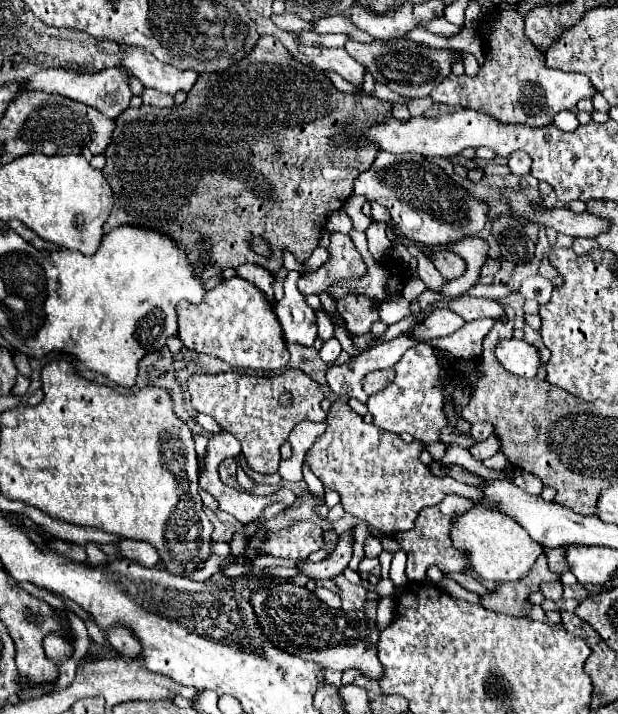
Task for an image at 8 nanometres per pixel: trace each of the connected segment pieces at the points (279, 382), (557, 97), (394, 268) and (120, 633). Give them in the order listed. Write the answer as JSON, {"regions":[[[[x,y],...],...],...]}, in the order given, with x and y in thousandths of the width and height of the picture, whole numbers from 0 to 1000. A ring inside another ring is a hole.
{"regions":[[[[464,517],[442,528],[400,525],[390,520],[351,522],[351,525],[309,525],[303,545],[309,550],[309,567],[332,581],[341,581],[364,604],[377,606],[390,626],[403,654],[416,662],[445,662],[451,654],[451,626],[468,615],[471,601],[484,590],[526,590],[526,576],[516,564],[526,559],[519,539],[487,517]],[[471,548],[471,570],[451,567],[451,553]]],[[[807,4],[778,29],[785,35],[785,88],[772,105],[723,105],[701,127],[697,136],[707,144],[746,147],[756,153],[791,158],[817,172],[850,172],[859,178],[879,178],[895,169],[895,161],[911,153],[927,153],[937,139],[963,130],[950,105],[914,102],[882,94],[882,74],[862,63],[850,49],[850,27],[840,18],[840,4]]],[[[571,321],[568,335],[574,338],[578,352],[584,354],[594,380],[584,391],[571,394],[571,396],[552,396],[552,402],[536,402],[532,405],[532,416],[536,419],[558,419],[558,413],[565,413],[565,408],[578,408],[578,413],[591,413],[594,419],[604,419],[604,424],[617,424],[629,419],[629,394],[633,391],[646,391],[649,396],[662,394],[665,382],[662,377],[649,368],[649,366],[610,366],[604,363],[604,357],[594,349],[594,332],[591,326],[581,326],[578,321]]],[[[183,878],[183,884],[176,884],[173,898],[209,926],[215,923],[215,917],[222,917],[228,912],[228,901],[222,901],[222,895],[215,895],[215,884],[209,884],[209,878]]]]}

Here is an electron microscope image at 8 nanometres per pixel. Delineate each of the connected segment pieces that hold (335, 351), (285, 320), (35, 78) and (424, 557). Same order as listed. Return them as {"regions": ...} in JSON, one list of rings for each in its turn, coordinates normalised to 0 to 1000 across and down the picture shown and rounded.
{"regions":[[[[536,472],[532,478],[526,478],[523,489],[516,492],[516,497],[519,497],[519,503],[526,508],[539,508],[549,500],[549,494],[552,494],[552,480],[542,472]]],[[[468,380],[461,388],[461,416],[445,424],[448,447],[458,458],[458,469],[468,480],[490,486],[506,486],[513,472],[510,436],[490,422],[490,413],[481,408],[484,380]]],[[[92,94],[92,97],[70,97],[57,105],[50,105],[40,113],[40,127],[76,127],[76,130],[92,130],[102,136],[112,136],[118,141],[138,144],[144,150],[154,150],[157,155],[163,155],[170,164],[186,167],[193,158],[199,158],[209,150],[209,139],[212,139],[212,127],[209,119],[202,113],[209,102],[202,97],[183,94],[176,99],[160,99],[160,102],[128,102],[118,97],[105,97],[105,94]]],[[[723,693],[707,707],[688,710],[688,716],[678,718],[675,732],[665,744],[636,749],[636,755],[659,775],[659,808],[665,814],[684,814],[694,791],[707,791],[717,803],[756,803],[759,800],[759,783],[752,783],[752,777],[746,777],[746,772],[739,772],[739,766],[733,766],[727,744],[730,744],[733,727],[739,727],[739,721],[749,721],[762,710],[765,710],[765,704],[759,704],[759,699],[752,699],[752,696]]]]}

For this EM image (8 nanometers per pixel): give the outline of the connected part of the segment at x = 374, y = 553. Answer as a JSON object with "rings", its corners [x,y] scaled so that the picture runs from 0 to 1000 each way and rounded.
{"rings":[[[597,749],[597,752],[591,755],[591,777],[594,777],[594,780],[613,780],[617,772],[620,772],[617,758],[613,758],[607,749]]]}

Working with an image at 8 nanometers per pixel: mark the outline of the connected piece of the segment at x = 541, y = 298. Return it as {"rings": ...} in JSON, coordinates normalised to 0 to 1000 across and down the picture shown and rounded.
{"rings":[[[862,385],[856,391],[850,391],[850,402],[843,396],[843,410],[853,416],[853,419],[866,419],[872,427],[885,427],[888,419],[892,419],[892,408],[895,408],[895,399],[885,388],[875,388],[875,385]]]}

